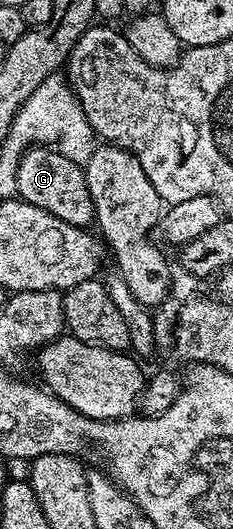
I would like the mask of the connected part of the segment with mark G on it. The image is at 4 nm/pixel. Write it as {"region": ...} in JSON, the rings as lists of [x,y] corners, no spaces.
{"region":[[[33,144],[20,156],[16,173],[16,194],[23,201],[34,204],[34,208],[42,208],[42,212],[50,212],[50,216],[66,220],[66,224],[88,228],[93,225],[96,209],[84,172],[85,167],[80,162],[62,156],[53,147]]]}

